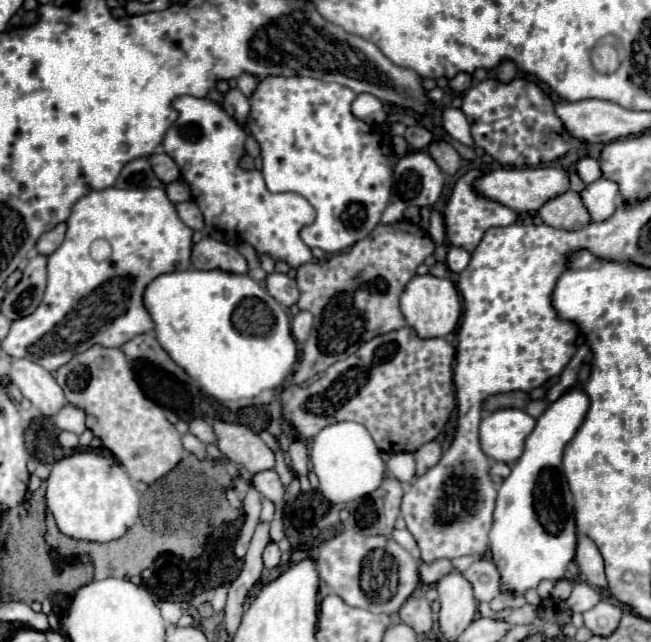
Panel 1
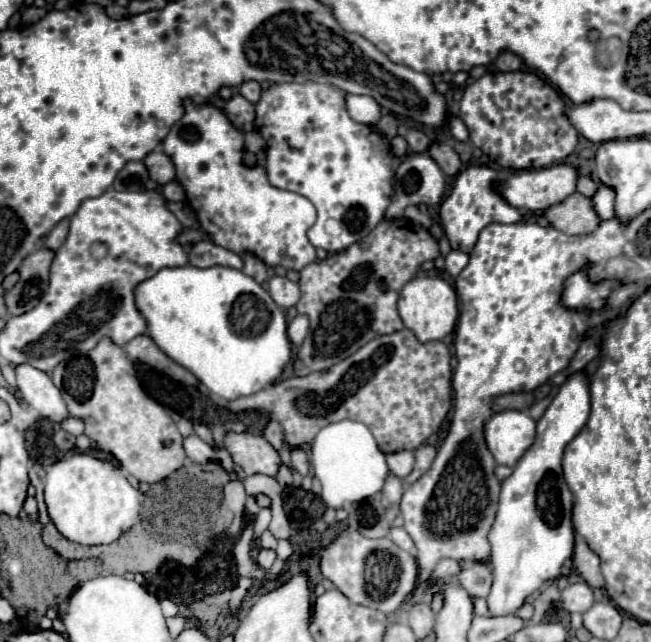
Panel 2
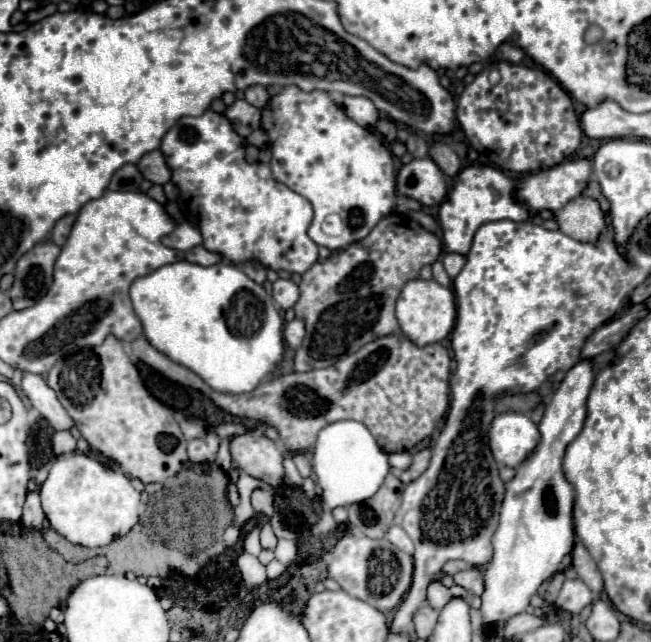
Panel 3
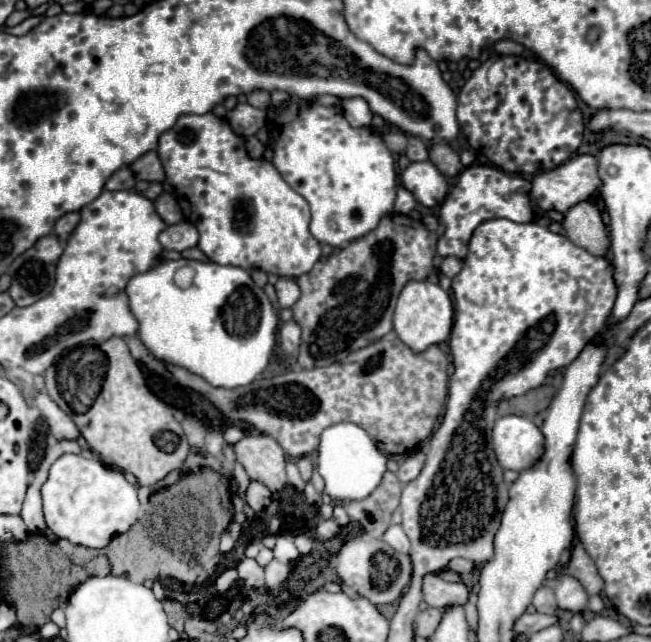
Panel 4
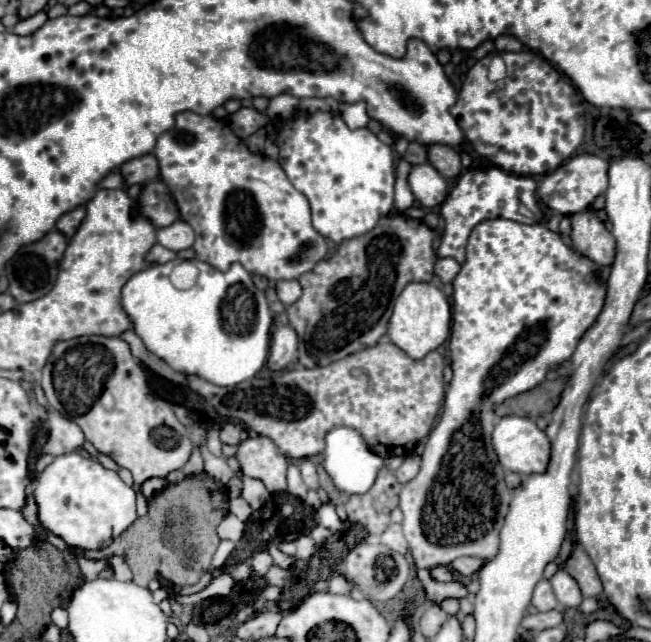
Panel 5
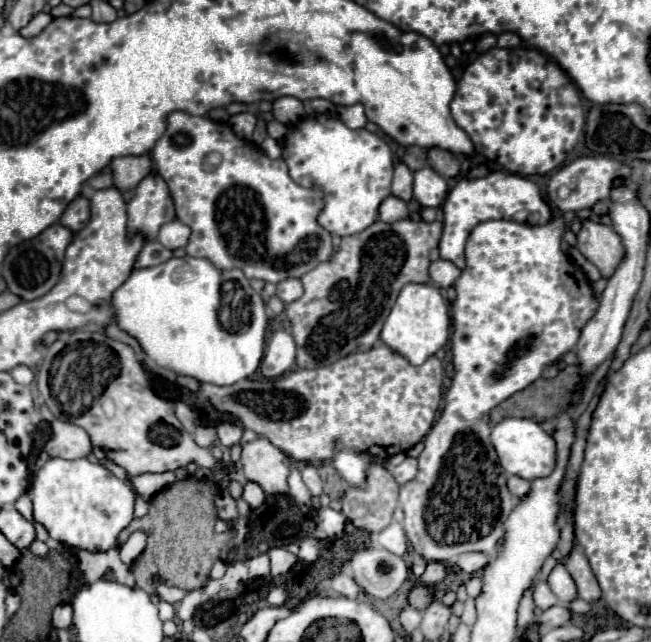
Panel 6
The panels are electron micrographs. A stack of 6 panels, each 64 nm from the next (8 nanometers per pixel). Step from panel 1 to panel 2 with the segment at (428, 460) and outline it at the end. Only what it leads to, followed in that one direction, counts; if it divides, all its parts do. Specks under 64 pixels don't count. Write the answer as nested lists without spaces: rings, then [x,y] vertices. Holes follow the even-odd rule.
[[[430,444],[420,446],[414,454],[416,454],[416,464],[414,464],[414,470],[410,472],[410,476],[404,478],[406,484],[416,482],[416,480],[418,480],[418,478],[432,466],[432,460],[436,458],[436,446],[430,446]]]

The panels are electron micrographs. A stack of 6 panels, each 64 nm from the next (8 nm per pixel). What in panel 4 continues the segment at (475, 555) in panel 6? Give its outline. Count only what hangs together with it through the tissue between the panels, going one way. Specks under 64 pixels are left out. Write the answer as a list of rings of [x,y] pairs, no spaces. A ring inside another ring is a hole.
[[[456,558],[456,560],[452,560],[450,564],[448,564],[448,570],[454,570],[454,572],[458,572],[458,574],[468,574],[468,572],[472,572],[474,570],[474,562],[470,562],[470,560],[464,560],[464,558]]]

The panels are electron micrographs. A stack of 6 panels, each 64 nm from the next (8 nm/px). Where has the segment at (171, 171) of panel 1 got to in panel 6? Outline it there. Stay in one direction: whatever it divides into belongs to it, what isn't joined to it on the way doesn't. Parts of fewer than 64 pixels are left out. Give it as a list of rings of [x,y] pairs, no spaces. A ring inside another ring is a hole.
[[[148,154],[144,156],[124,156],[112,160],[114,168],[114,188],[118,190],[132,190],[144,176],[148,176],[154,170],[154,162]]]

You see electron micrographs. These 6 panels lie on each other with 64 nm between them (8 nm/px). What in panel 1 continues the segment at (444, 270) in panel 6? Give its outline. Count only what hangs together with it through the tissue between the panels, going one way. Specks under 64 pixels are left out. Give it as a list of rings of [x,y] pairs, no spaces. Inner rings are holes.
[[[448,248],[448,258],[446,258],[446,264],[452,272],[462,272],[470,262],[470,254],[464,250],[464,248]]]

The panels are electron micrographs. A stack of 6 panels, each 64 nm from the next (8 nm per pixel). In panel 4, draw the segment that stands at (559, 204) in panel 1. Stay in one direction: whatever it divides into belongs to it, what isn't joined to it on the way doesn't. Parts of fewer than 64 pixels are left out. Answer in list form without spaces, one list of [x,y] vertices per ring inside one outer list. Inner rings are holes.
[[[584,200],[564,212],[562,228],[574,244],[580,244],[580,248],[588,248],[588,252],[600,256],[608,252],[610,240],[606,234],[606,224],[594,202]]]

